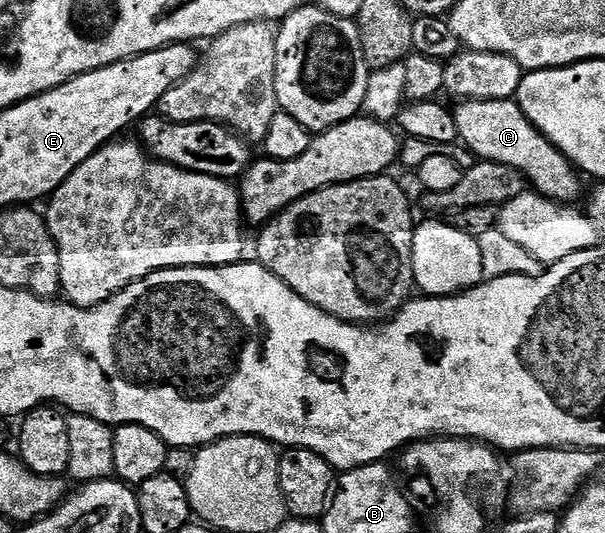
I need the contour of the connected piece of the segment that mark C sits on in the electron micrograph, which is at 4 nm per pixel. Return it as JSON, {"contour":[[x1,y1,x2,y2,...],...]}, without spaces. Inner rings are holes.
{"contour":[[516,99,487,100,480,105,481,112,485,116,457,116,457,135,460,143,474,152,477,160,490,160,499,162,503,166,511,166,525,175,528,187,549,200,555,200,559,204,572,205,581,196,581,180,578,169,568,156,564,156,560,150,551,143,523,114,523,110,517,105]]}

